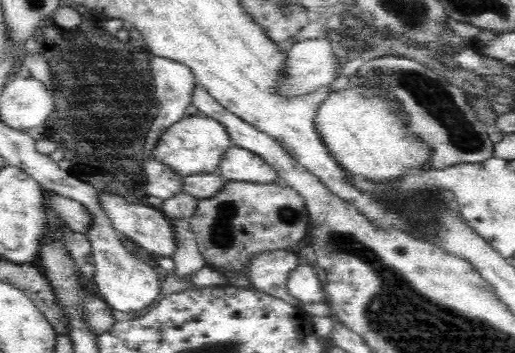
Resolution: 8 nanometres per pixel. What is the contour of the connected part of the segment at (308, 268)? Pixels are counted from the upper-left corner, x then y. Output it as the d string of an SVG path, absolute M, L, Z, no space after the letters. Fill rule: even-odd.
M310 264L296 267L287 279L287 291L303 303L326 302L323 285Z

